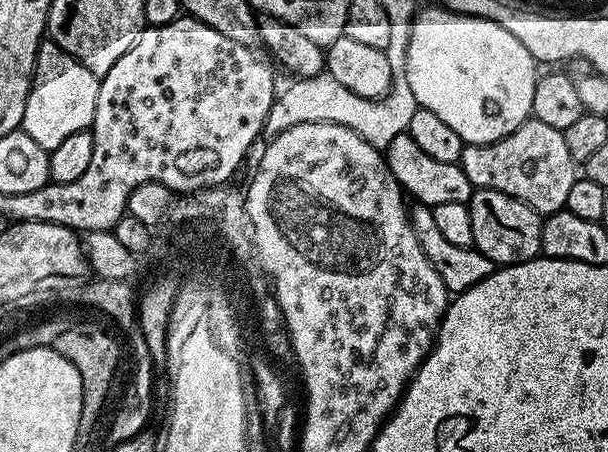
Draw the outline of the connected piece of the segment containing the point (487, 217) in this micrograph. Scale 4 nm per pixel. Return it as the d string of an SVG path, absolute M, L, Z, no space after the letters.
M494 189L473 190L472 200L467 205L470 209L470 225L474 228L472 246L490 257L493 265L525 263L541 254L542 216L530 209L530 205L514 197L506 197L506 193L498 193Z

